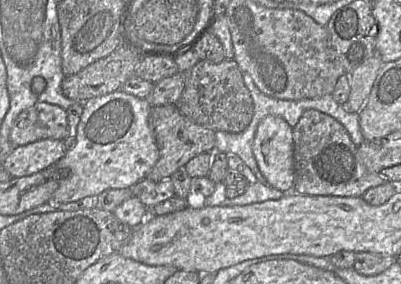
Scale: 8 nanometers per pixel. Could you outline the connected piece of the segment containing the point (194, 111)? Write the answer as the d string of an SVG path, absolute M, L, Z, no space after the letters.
M225 59L220 63L199 61L184 74L185 88L174 104L184 117L214 132L240 133L248 127L254 114L254 102L235 60Z

